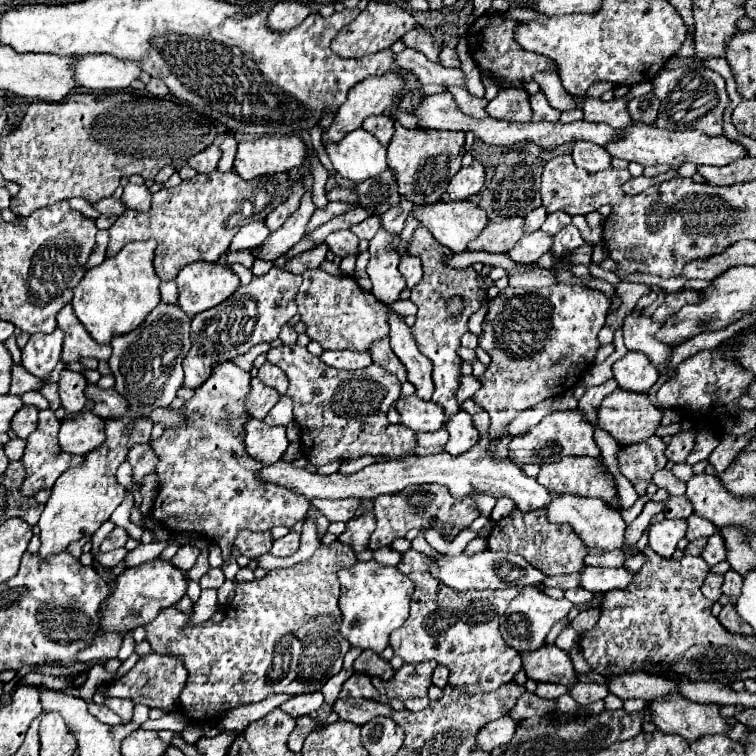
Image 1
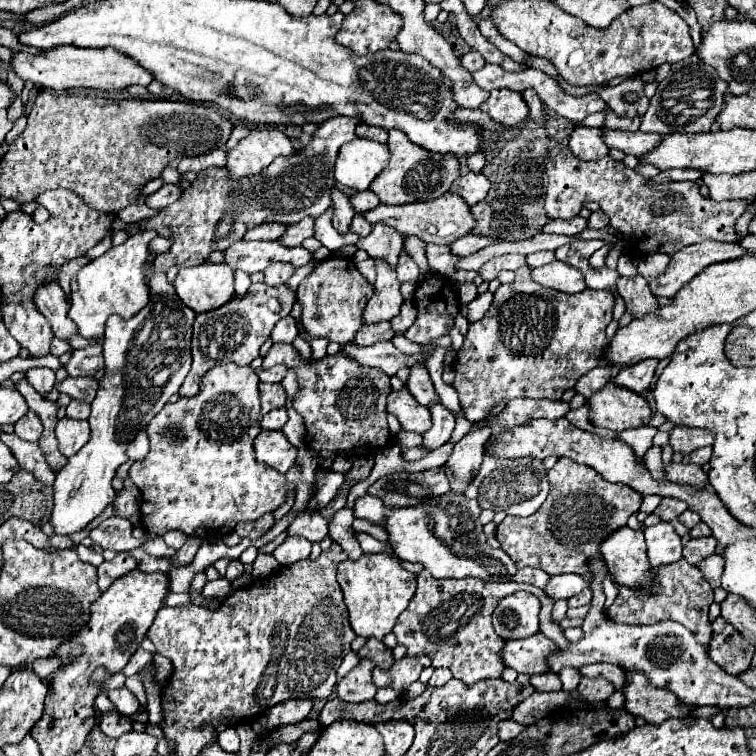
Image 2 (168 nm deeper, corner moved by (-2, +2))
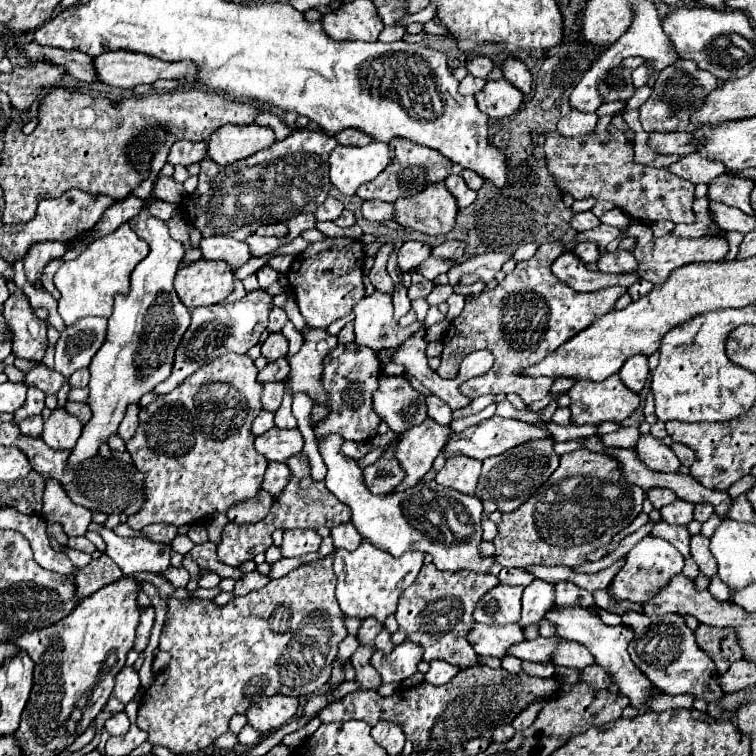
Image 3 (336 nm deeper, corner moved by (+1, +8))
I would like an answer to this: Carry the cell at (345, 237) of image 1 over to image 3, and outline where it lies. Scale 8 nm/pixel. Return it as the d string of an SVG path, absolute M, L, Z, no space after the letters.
M327 198L317 210L315 210L315 218L317 220L335 220L339 214L343 212L343 204L335 198Z

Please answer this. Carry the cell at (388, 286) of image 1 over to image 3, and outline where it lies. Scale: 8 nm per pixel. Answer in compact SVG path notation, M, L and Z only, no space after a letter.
M373 292L363 298L355 308L355 344L369 346L379 352L383 348L397 348L403 340L407 340L417 332L424 322L416 321L404 328L397 324L393 316L393 304L389 294Z

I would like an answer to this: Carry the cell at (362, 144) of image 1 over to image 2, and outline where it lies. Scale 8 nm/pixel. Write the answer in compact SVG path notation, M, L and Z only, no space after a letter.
M354 138L338 152L334 178L338 184L352 190L366 190L386 168L388 158L390 150L386 144L370 142L368 138Z

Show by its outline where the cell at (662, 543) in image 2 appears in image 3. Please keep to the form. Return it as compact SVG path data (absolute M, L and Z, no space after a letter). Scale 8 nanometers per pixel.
M645 536L639 544L635 544L627 552L623 568L611 580L613 594L609 594L609 596L615 602L629 600L629 602L645 604L647 600L657 596L671 582L673 576L681 574L681 570L683 570L683 556L679 554L679 550L671 542L661 540L661 538L653 538L653 536Z

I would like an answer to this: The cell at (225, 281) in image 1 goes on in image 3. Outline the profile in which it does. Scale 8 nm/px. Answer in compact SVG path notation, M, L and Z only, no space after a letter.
M201 258L179 268L175 290L189 310L219 304L233 292L233 272L227 262Z

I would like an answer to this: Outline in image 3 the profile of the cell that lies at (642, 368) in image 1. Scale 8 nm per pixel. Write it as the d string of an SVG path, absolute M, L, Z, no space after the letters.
M631 356L623 368L619 370L619 376L623 380L623 384L633 390L635 394L639 394L647 382L649 376L649 366L647 366L647 356Z

